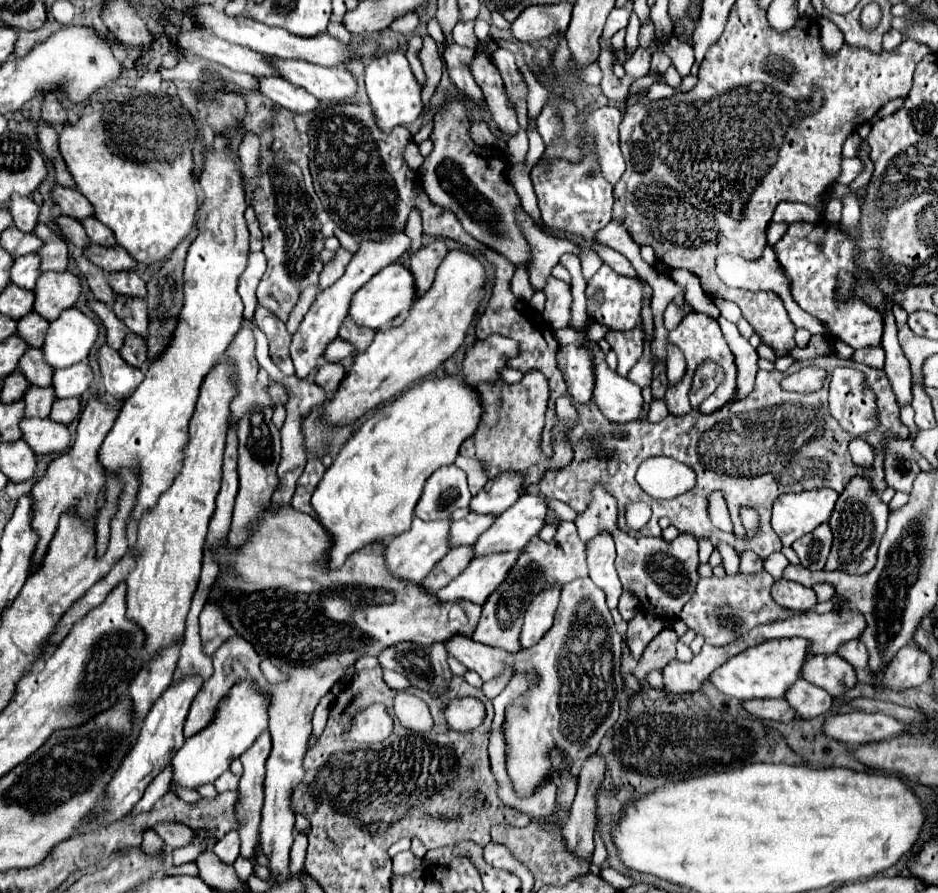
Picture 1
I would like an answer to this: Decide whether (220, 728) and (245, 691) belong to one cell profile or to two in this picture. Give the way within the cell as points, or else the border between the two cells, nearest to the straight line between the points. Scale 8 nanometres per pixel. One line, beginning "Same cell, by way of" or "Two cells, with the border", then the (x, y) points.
Same cell, by way of (237, 712)

